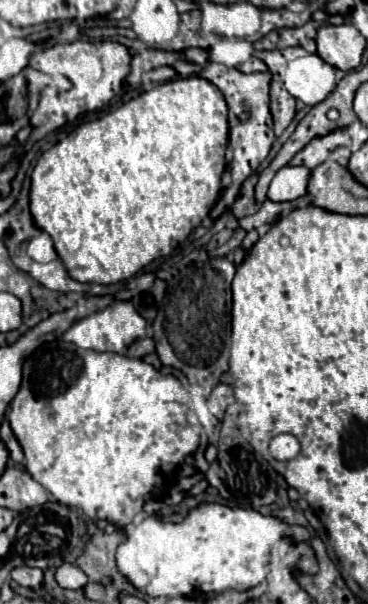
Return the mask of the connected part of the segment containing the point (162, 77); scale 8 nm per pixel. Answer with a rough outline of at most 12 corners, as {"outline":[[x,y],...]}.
{"outline":[[166,67],[152,69],[150,77],[164,83],[176,77],[176,71]]}

